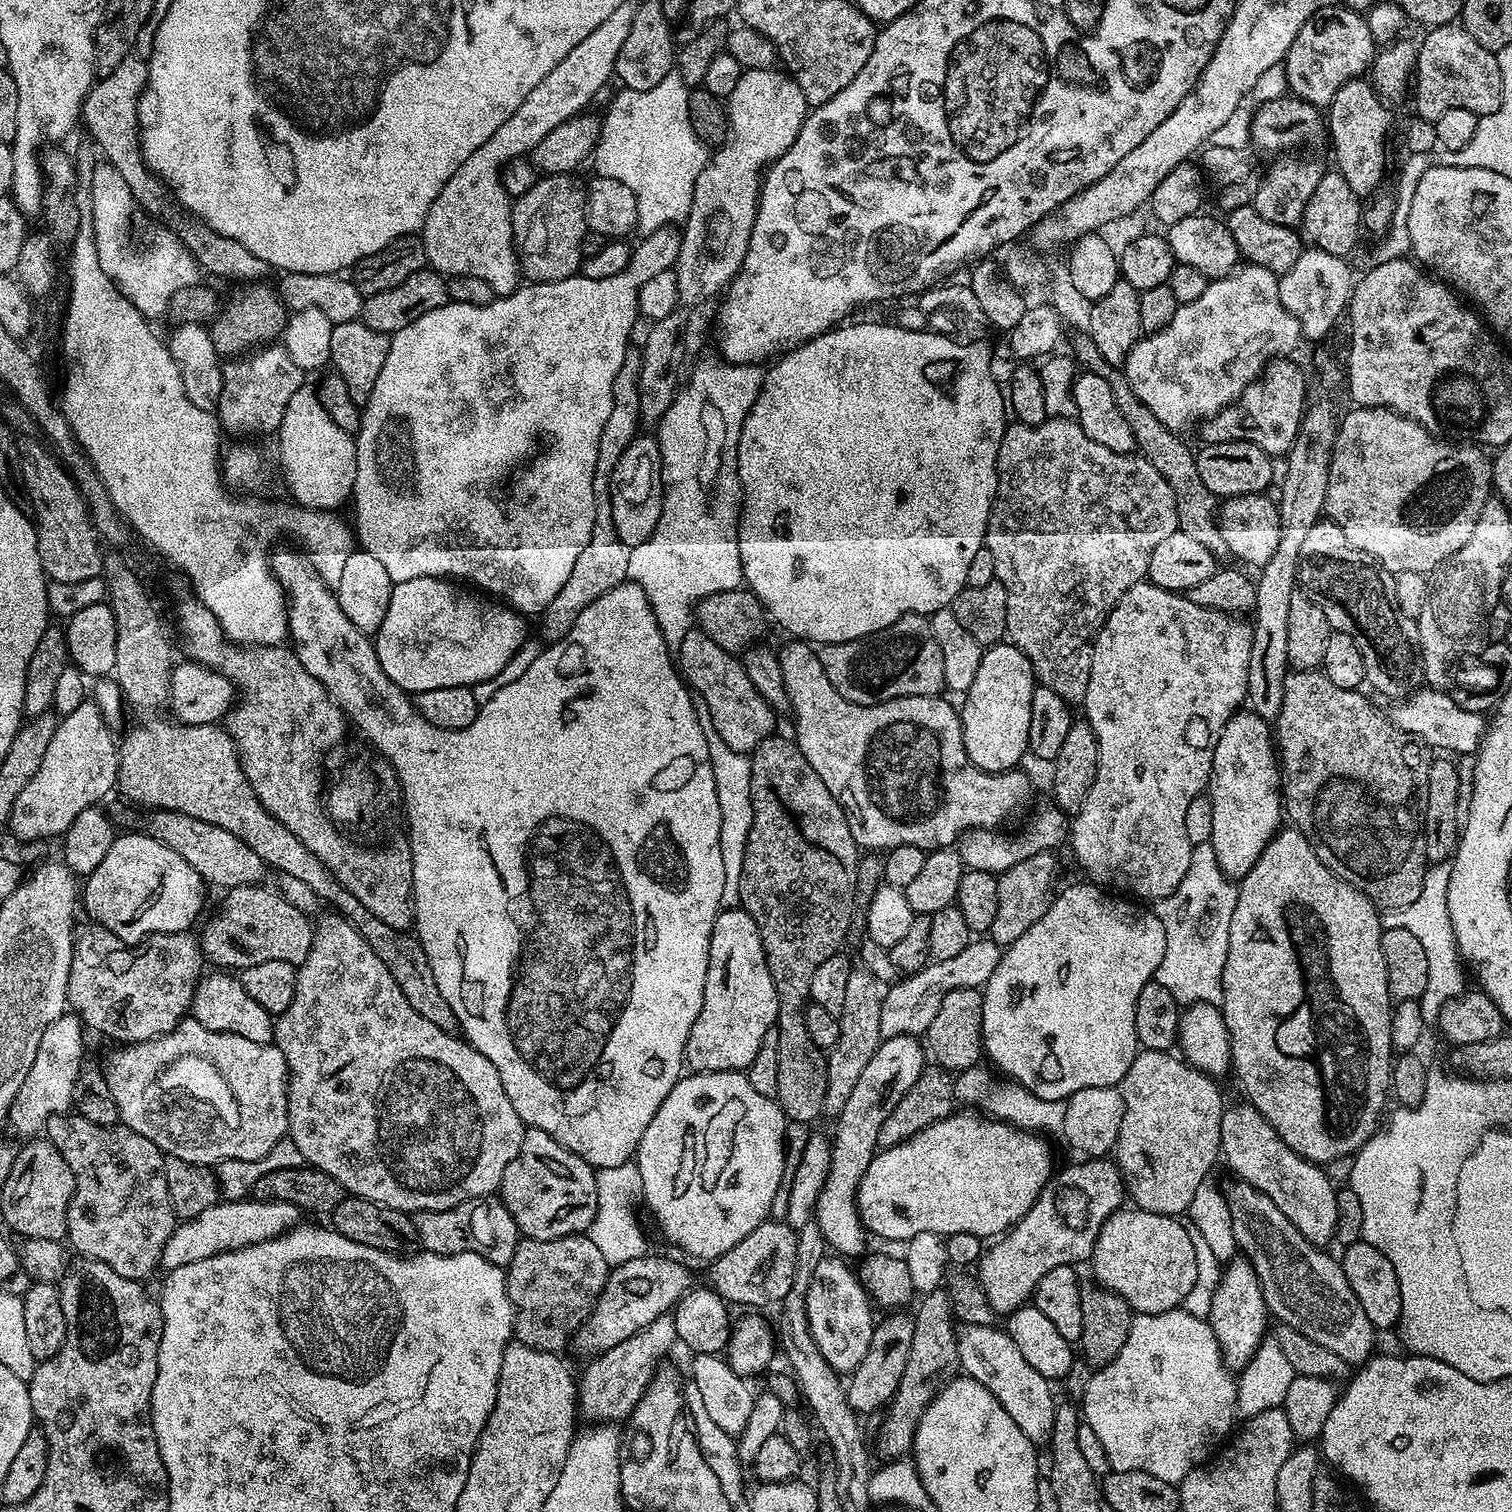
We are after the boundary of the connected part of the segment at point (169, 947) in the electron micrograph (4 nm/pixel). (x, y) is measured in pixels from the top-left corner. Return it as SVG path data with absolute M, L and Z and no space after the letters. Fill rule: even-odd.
M89 923L88 928L77 944L76 960L70 962L68 1004L71 1011L79 1014L89 1029L101 1028L109 1032L109 1041L113 1036L123 1037L124 1045L141 1044L156 1036L163 1036L165 1032L173 1032L180 1021L189 1015L192 996L202 975L199 939L191 931L153 932L151 936L146 936L143 948L131 950L117 943L114 934L99 924ZM125 1006L136 1012L123 1012Z

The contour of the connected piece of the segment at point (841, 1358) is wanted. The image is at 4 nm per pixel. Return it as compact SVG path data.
M825 1258L815 1267L814 1276L810 1280L809 1292L805 1296L805 1310L808 1315L809 1332L813 1336L814 1342L817 1343L822 1357L836 1373L850 1374L858 1366L858 1362L862 1362L862 1358L866 1358L866 1350L870 1350L870 1338L874 1327L874 1319L872 1320L874 1308L857 1273L853 1269L851 1272L844 1265L847 1263L843 1259L832 1259L836 1260Z

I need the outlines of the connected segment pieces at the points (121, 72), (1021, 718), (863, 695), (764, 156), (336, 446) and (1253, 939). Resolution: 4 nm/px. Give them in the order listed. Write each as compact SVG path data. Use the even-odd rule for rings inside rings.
M133 54L122 58L118 66L111 68L93 83L88 97L84 99L82 124L88 127L93 142L104 151L103 159L112 164L114 170L118 170L118 174L125 180L133 201L139 207L141 204L148 212L160 212L164 208L166 185L149 170L140 152L138 106L141 94L148 87L148 62L144 58L139 60L138 56Z
M1001 642L984 648L982 662L978 662L978 675L974 678L974 686L963 697L964 708L959 709L960 725L964 735L966 754L970 762L982 772L1011 772L1023 756L1029 755L1028 739L1030 738L1030 702L1034 698L1034 690L1038 681L1026 654L1018 650L1011 642Z
M903 616L898 622L886 626L886 630L878 630L869 636L837 644L821 644L818 655L822 670L826 670L826 678L830 678L830 686L834 686L842 698L855 704L881 704L903 696L939 696L945 691L942 650L938 650L938 638L934 638L931 619L926 616Z
M750 69L739 76L726 106L731 134L729 144L719 147L709 155L709 160L704 164L701 174L695 179L691 210L686 213L684 218L686 222L680 232L678 258L672 271L678 282L681 307L694 306L716 294L718 296L740 272L746 250L749 249L763 172L797 140L809 110L809 102L802 94L801 87L795 79L781 69Z
M302 387L292 395L286 414L282 414L279 436L284 480L291 499L299 507L336 510L339 504L349 503L356 477L356 441L353 433L340 429L326 414L315 387Z
M1284 826L1262 850L1258 862L1239 881L1236 890L1234 915L1230 918L1230 946L1226 954L1226 966L1222 970L1222 998L1220 1004L1228 1031L1232 1051L1231 1071L1236 1071L1244 1087L1247 1103L1252 1104L1270 1122L1270 1126L1303 1160L1319 1166L1329 1166L1336 1160L1351 1158L1371 1136L1376 1135L1385 1115L1384 1103L1390 1100L1392 1087L1392 1061L1394 1049L1391 1040L1391 1020L1394 1001L1387 989L1387 964L1382 952L1381 913L1372 899L1362 890L1350 886L1338 878L1314 854L1314 846L1297 828Z

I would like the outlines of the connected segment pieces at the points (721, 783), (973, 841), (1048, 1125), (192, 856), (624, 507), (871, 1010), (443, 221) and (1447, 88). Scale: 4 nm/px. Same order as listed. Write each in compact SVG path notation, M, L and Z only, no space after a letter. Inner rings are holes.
M693 699L692 705L698 714L698 722L702 726L702 734L706 734L706 742L710 750L710 766L714 770L714 786L718 790L718 810L722 810L722 867L726 869L726 886L722 890L724 908L734 908L740 903L740 879L742 878L742 862L746 858L746 842L750 838L750 826L754 822L754 802L750 794L752 781L752 762L745 753L730 750L726 742L718 734L714 722L710 718L710 706L702 699Z
M1045 802L1028 820L1021 836L1003 836L1003 831L990 828L973 828L964 833L958 841L958 851L964 860L965 869L973 872L991 872L999 874L1010 870L1022 858L1030 858L1039 852L1052 852L1070 836L1070 820L1061 808L1051 802Z
M984 1067L967 1068L965 1072L959 1073L953 1079L954 1094L961 1105L975 1106L995 1119L1005 1120L1006 1123L1012 1124L1015 1128L1025 1128L1028 1132L1037 1134L1049 1134L1048 1132L1063 1133L1064 1119L1066 1118L1065 1101L1043 1100L1038 1098L1038 1094L1023 1088L1021 1084L1009 1082L1004 1078L995 1080L992 1077L993 1069Z
M156 810L151 816L151 836L170 846L174 854L182 854L182 858L186 858L186 862L194 866L205 885L212 887L213 884L219 890L227 890L247 884L260 884L263 881L264 872L266 873L264 860L258 858L258 854L254 854L254 850L250 850L250 846L246 846L242 838L234 838L230 830L222 830L222 826L210 826L210 822L202 822L177 812Z
M639 433L623 451L612 475L609 476L611 514L619 540L628 547L641 545L657 528L663 504L661 482L661 452L655 435Z
M863 966L855 967L849 983L846 985L845 1001L839 1014L838 1042L827 1053L827 1092L825 1111L832 1116L839 1115L840 1110L846 1104L847 1098L854 1090L863 1067L873 1058L880 1041L882 1002L887 992L885 981L878 980L872 972Z
M632 2L618 6L594 34L582 38L582 42L526 94L526 102L522 102L522 106L454 170L454 178L442 186L442 194L434 198L434 206L430 206L424 219L422 239L428 264L445 278L482 278L497 297L516 291L522 273L512 237L514 200L504 189L503 170L515 156L531 154L554 126L562 126L571 116L581 115L587 109L584 107L603 90L604 83L613 79L618 50L622 50L622 42L626 42L626 34L630 34L630 26L634 26L636 10L637 5Z
M1459 23L1443 24L1431 29L1424 41L1419 41L1415 75L1420 80L1420 100L1424 103L1423 115L1428 118L1441 116L1446 110L1470 110L1477 118L1494 114L1502 102L1502 74L1496 61L1496 53L1478 46L1474 38Z

